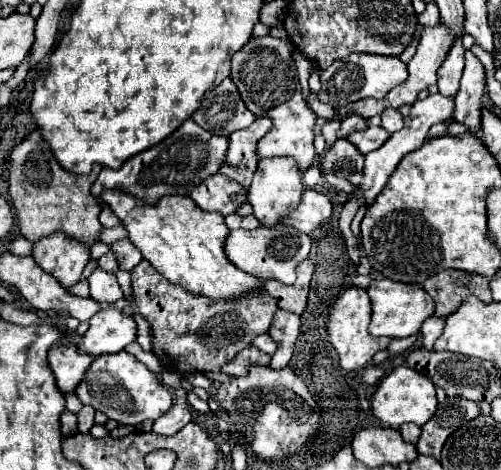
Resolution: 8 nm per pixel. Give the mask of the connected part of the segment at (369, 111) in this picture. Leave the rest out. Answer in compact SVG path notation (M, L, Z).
M438 25L438 27L434 27L434 29L432 29L432 27L426 27L424 33L422 33L418 51L416 51L416 55L412 57L412 61L408 63L408 73L410 73L408 79L406 79L402 85L398 85L394 91L390 91L384 99L360 99L358 103L349 104L354 105L354 113L370 119L370 117L374 117L374 115L380 115L384 109L400 109L402 105L414 105L420 91L436 85L436 71L438 71L438 67L442 65L442 61L444 61L444 57L446 57L446 51L450 49L452 41L454 41L454 35L452 35L446 27L442 27L442 25Z

